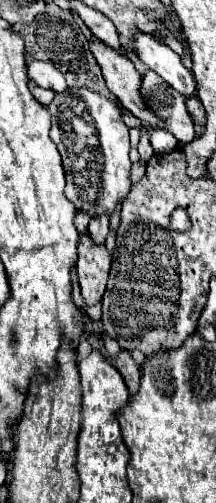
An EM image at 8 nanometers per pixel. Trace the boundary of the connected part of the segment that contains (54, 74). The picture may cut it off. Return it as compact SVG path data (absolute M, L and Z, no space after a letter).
M30 61L28 63L28 77L44 87L44 89L50 89L54 93L62 93L66 89L66 81L64 81L64 75L48 61Z

